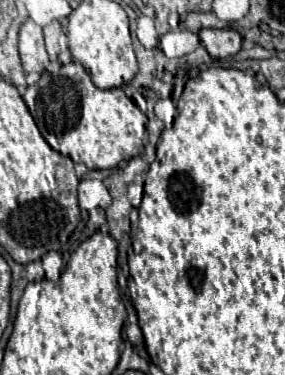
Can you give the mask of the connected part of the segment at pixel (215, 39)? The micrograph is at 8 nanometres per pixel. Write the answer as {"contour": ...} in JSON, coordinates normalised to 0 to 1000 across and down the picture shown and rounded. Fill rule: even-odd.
{"contour":[[[705,77],[698,104],[754,157],[811,152],[846,131],[846,93],[818,77]]]}

